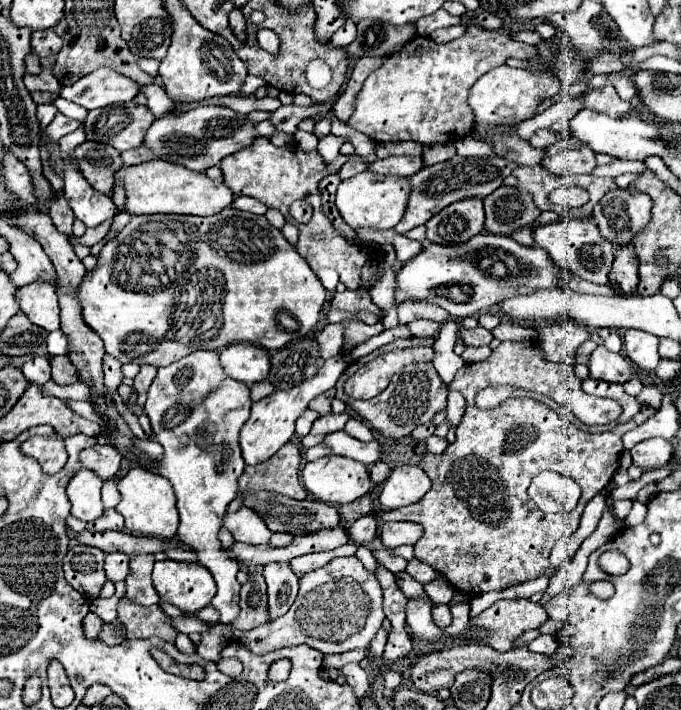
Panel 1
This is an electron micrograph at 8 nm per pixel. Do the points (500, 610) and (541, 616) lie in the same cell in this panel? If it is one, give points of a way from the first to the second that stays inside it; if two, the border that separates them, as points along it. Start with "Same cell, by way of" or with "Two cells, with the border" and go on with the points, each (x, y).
Same cell, by way of (520, 616)

